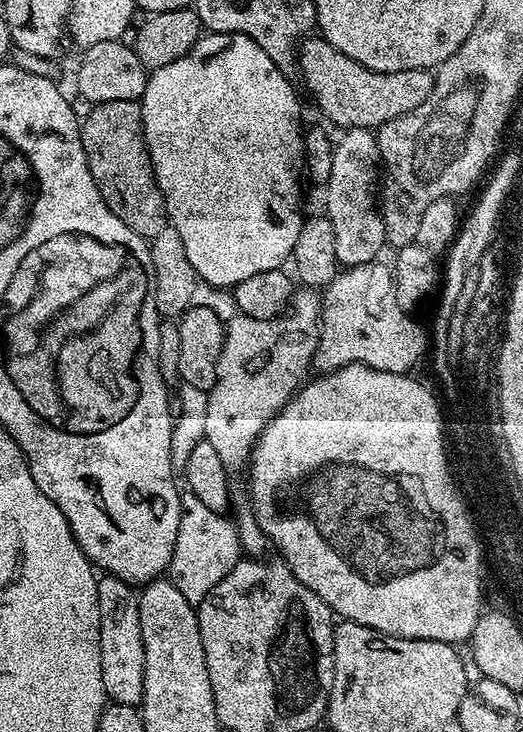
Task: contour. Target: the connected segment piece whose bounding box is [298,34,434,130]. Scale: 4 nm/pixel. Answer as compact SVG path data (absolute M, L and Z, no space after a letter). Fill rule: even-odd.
M319 34L309 35L298 45L298 76L304 79L308 92L320 112L340 130L349 128L380 128L386 122L414 110L430 98L433 73L426 68L375 72L354 58L346 58Z

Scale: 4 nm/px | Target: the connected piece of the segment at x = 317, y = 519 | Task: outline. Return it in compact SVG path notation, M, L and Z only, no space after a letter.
M347 364L345 368L335 368L332 372L325 372L317 377L317 380L309 379L285 407L268 421L256 438L250 461L250 501L258 526L268 536L271 547L280 551L277 552L279 559L292 569L294 578L298 578L302 586L314 590L314 594L318 594L318 598L322 598L322 602L326 602L326 606L330 606L340 620L358 622L362 626L370 626L382 634L398 638L437 640L455 645L459 645L460 640L467 641L482 615L480 603L484 600L483 587L486 580L478 573L480 566L486 562L486 556L485 553L474 550L466 517L458 510L458 502L450 494L448 476L442 474L440 447L436 445L440 427L434 426L434 418L440 409L437 393L432 393L426 385L419 384L415 375L374 370L364 364Z

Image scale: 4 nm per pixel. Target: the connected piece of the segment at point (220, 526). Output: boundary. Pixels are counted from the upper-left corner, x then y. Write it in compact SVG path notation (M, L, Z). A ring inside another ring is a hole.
M185 491L180 497L180 521L178 522L178 538L174 542L174 554L168 563L167 579L186 598L198 606L234 570L234 566L242 559L239 542L239 530L231 519L227 520L224 512L210 510L193 492Z

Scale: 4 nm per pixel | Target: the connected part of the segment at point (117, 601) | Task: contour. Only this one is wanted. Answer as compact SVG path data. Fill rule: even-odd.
M107 574L97 579L96 589L104 693L115 704L137 707L143 703L145 690L145 647L142 644L139 595L124 580Z

